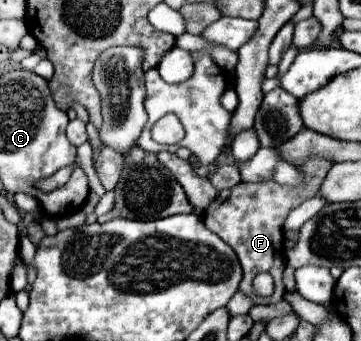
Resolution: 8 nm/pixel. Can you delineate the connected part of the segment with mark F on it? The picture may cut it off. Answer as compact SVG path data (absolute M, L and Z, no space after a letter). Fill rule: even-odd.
M308 159L308 163L304 163L300 169L306 175L306 183L290 189L290 187L280 187L274 181L268 183L238 183L236 187L230 189L230 195L226 199L226 191L220 191L218 197L210 203L210 207L204 213L204 225L216 233L224 243L228 243L236 255L238 261L244 269L244 277L240 281L240 291L252 299L254 305L274 305L278 301L284 299L286 287L282 283L282 271L284 271L284 259L280 257L284 251L284 231L282 225L288 217L288 213L298 207L300 203L304 203L306 199L314 197L316 191L320 189L324 175L328 173L328 167L332 167L332 163L328 163L328 159ZM260 271L268 271L274 277L274 285L276 291L272 297L258 297L252 291L252 279L256 277L256 273Z

